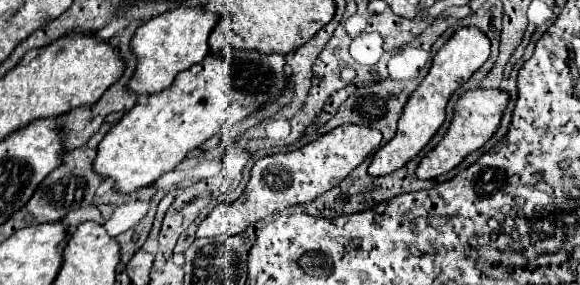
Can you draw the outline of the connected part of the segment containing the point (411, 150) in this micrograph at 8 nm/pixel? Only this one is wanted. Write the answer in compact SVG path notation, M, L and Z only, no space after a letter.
M476 26L458 28L444 42L444 46L436 52L428 76L410 94L410 100L406 102L406 108L402 110L402 116L398 120L398 130L396 130L394 138L376 150L376 154L372 156L372 162L368 166L368 174L386 176L386 174L402 168L412 156L416 156L428 144L428 140L436 134L440 124L444 122L446 104L450 100L450 94L464 80L468 80L488 60L488 56L490 56L490 40L486 38L486 34L480 28L476 28Z

